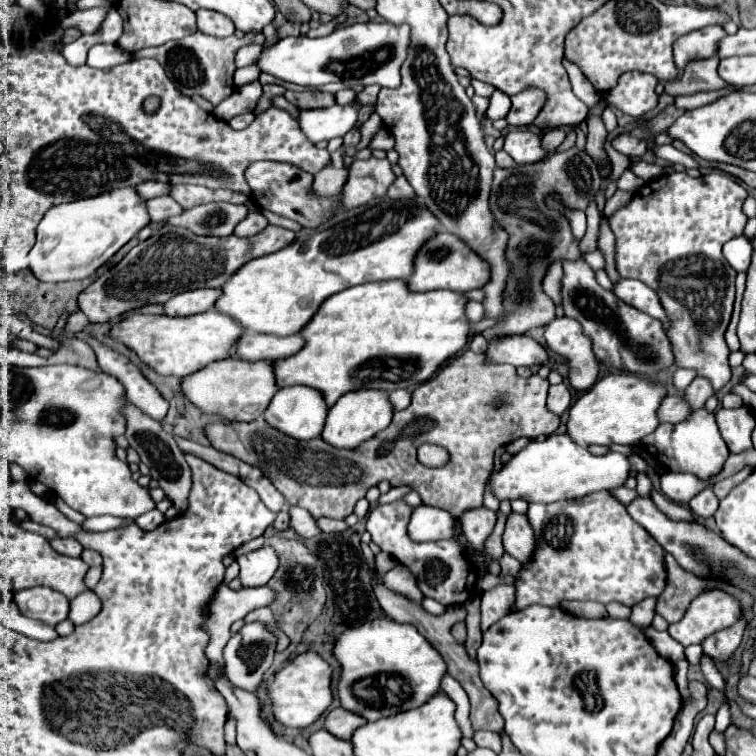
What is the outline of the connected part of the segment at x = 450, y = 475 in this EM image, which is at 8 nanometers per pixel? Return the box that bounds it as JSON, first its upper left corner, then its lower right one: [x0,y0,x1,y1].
[205,350,559,520]

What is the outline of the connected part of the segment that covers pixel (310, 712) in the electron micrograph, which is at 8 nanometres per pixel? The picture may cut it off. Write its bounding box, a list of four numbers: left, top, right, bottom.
[269,652,333,728]

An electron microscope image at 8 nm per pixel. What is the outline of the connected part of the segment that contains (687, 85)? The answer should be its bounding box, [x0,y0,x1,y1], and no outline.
[665,56,727,96]

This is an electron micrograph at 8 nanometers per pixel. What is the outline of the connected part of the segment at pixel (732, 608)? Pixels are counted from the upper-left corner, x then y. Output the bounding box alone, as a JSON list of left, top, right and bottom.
[669,590,741,646]

